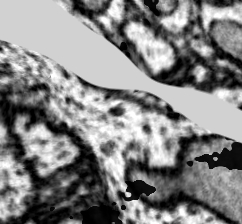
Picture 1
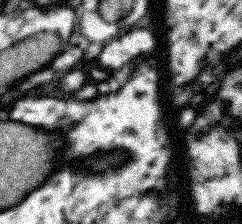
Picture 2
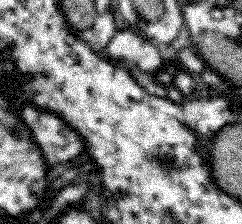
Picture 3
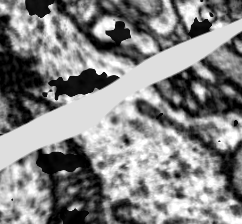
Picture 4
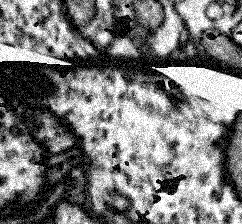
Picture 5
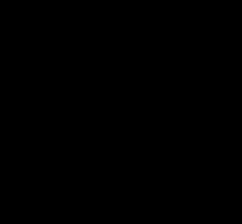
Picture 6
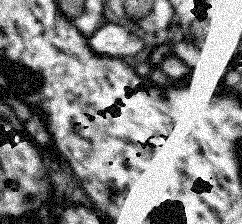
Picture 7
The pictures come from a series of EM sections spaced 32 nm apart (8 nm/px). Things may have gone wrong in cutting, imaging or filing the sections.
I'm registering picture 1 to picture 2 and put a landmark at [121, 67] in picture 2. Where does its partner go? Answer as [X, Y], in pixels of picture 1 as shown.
[151, 68]

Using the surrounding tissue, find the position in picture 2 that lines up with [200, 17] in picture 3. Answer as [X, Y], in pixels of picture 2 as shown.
[60, 16]

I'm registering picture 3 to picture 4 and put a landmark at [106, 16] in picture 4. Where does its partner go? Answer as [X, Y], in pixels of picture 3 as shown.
[120, 32]

